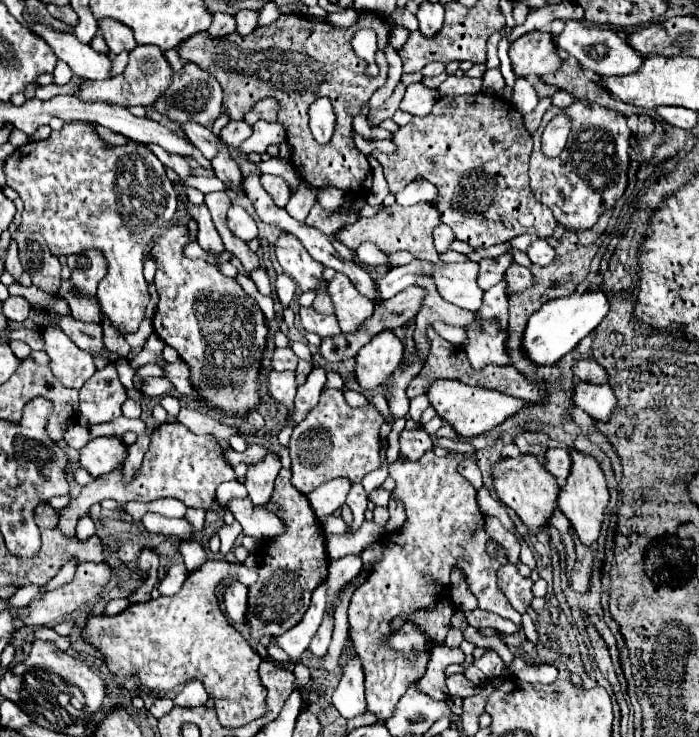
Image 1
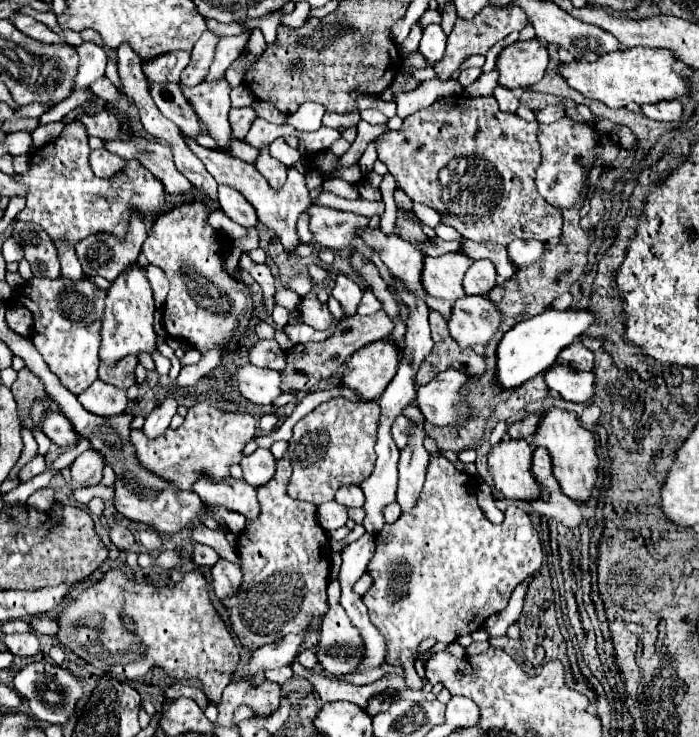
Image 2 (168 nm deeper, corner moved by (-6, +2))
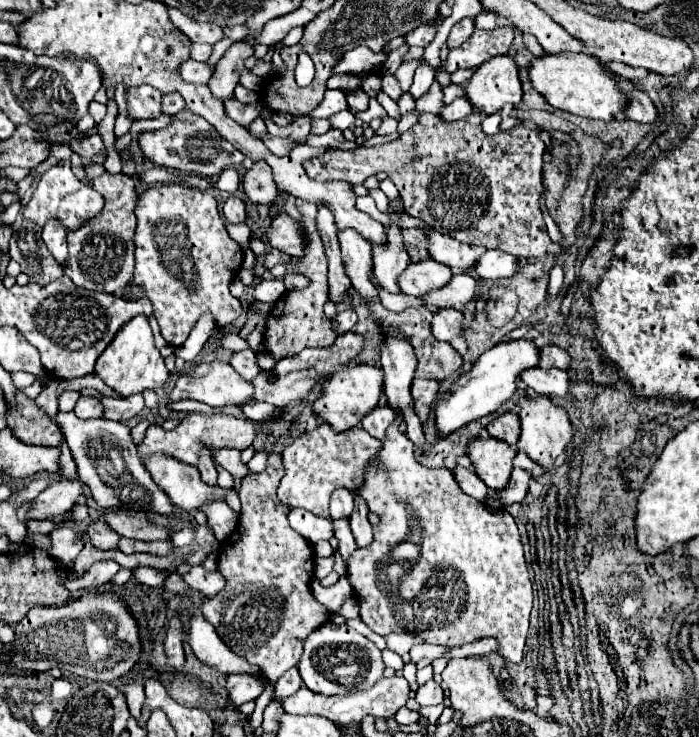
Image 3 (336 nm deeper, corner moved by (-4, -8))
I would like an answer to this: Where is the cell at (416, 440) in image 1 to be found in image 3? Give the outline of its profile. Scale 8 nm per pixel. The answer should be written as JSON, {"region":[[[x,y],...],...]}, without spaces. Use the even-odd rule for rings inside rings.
{"region":[[[379,404],[377,408],[373,408],[361,422],[359,422],[359,426],[363,428],[363,430],[367,430],[371,436],[375,436],[375,438],[385,438],[385,430],[387,430],[387,426],[393,422],[393,410],[389,408],[389,406],[385,406],[385,404]]]}

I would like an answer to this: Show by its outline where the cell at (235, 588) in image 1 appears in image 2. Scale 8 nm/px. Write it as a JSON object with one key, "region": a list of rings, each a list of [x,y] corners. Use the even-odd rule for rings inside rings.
{"region":[[[221,558],[211,570],[211,582],[213,582],[213,590],[217,598],[223,600],[225,596],[237,594],[237,588],[241,586],[241,576],[243,574],[237,564]]]}

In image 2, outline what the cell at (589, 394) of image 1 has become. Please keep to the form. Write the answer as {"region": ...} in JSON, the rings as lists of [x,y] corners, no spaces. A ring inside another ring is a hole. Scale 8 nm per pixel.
{"region":[[[551,368],[545,374],[545,382],[551,390],[559,392],[561,398],[573,404],[589,404],[595,396],[595,374],[577,372],[573,368]]]}

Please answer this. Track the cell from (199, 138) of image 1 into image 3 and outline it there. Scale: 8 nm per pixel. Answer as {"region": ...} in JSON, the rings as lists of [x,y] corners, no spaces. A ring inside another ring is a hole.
{"region":[[[137,86],[127,88],[127,118],[141,120],[141,118],[157,118],[161,116],[161,92],[153,90],[151,86]]]}

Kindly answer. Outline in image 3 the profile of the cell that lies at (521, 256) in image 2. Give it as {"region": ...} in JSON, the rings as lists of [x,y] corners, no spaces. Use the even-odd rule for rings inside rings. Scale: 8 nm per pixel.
{"region":[[[487,250],[483,258],[471,268],[471,272],[479,278],[487,280],[499,280],[499,278],[509,278],[517,270],[517,258],[511,254],[505,254],[501,250]]]}

